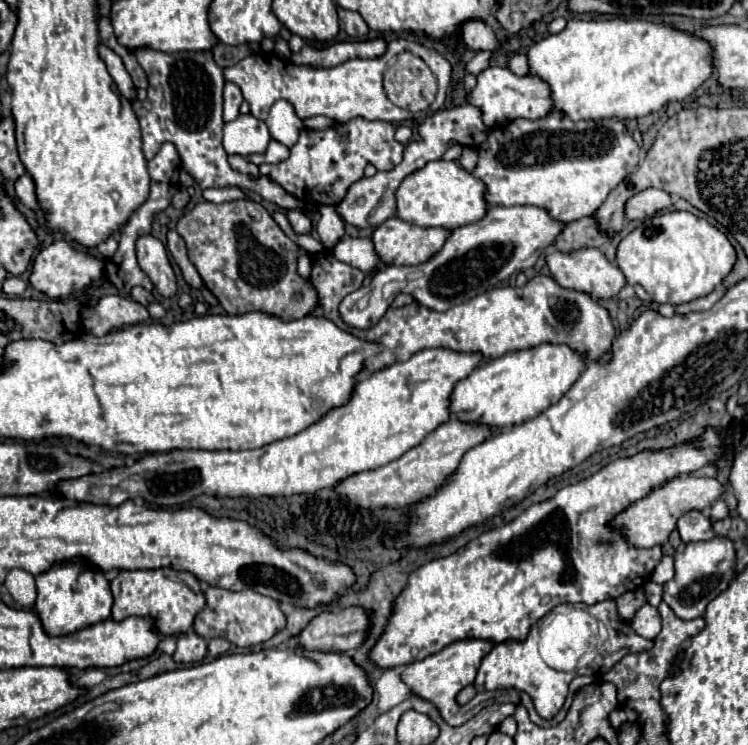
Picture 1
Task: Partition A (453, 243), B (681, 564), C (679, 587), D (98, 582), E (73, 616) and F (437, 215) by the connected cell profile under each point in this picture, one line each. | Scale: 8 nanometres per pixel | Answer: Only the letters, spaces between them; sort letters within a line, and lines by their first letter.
A
B C
D E
F

